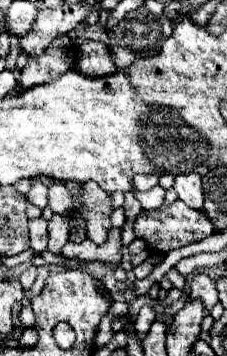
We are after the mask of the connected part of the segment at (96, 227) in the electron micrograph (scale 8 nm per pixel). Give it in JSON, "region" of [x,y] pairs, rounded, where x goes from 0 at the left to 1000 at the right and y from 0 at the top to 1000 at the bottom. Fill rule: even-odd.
{"region":[[[282,506],[282,522],[317,545],[326,596],[352,601],[352,618],[379,635],[379,669],[396,669],[414,685],[449,691],[493,640],[485,601],[502,584],[493,584],[485,545],[458,539],[414,511],[361,517],[335,506]]]}

